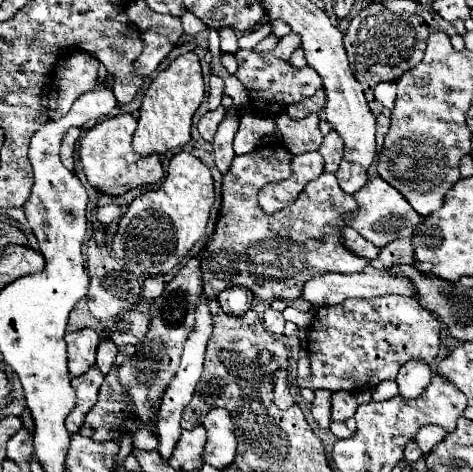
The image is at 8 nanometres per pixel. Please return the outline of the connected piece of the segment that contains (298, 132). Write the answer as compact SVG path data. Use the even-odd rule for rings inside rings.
M278 115L276 125L282 133L282 141L290 153L300 155L306 151L316 151L323 141L323 135L318 129L318 115L308 115L304 119L288 119Z

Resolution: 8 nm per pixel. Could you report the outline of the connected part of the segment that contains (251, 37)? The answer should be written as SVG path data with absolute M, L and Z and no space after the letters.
M266 23L266 33L264 33L264 29L254 29L254 31L248 31L248 33L244 33L240 39L238 39L238 45L240 45L240 49L252 49L260 39L264 39L264 35L268 35L270 33L270 23Z

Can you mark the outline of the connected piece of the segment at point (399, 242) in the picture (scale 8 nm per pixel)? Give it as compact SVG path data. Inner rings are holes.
M396 239L382 247L382 253L378 259L372 261L376 269L386 269L390 265L400 265L400 263L414 263L414 243L412 239Z

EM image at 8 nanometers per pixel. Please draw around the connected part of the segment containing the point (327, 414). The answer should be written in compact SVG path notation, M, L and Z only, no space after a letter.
M316 389L316 397L312 401L312 417L322 429L328 429L332 423L332 391Z

